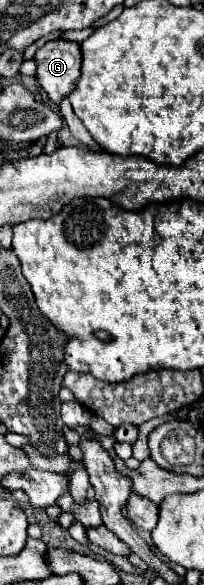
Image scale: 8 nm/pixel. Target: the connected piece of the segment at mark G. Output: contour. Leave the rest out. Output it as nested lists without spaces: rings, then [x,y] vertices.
[[[51,40],[41,46],[33,60],[37,62],[35,78],[39,86],[45,90],[47,98],[53,104],[61,104],[63,98],[75,90],[75,82],[79,78],[81,68],[81,52],[79,44],[65,40]]]

